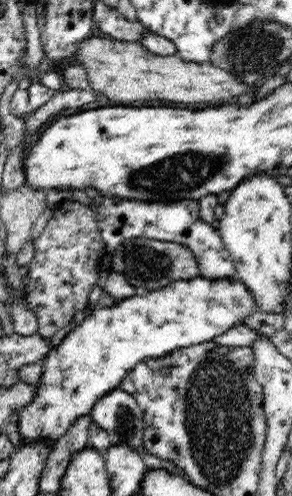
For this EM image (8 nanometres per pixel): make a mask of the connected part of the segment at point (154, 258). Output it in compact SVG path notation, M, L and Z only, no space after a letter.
M135 237L123 241L118 249L121 260L123 260L121 273L127 282L139 291L154 291L176 281L190 280L201 276L199 263L187 245Z

